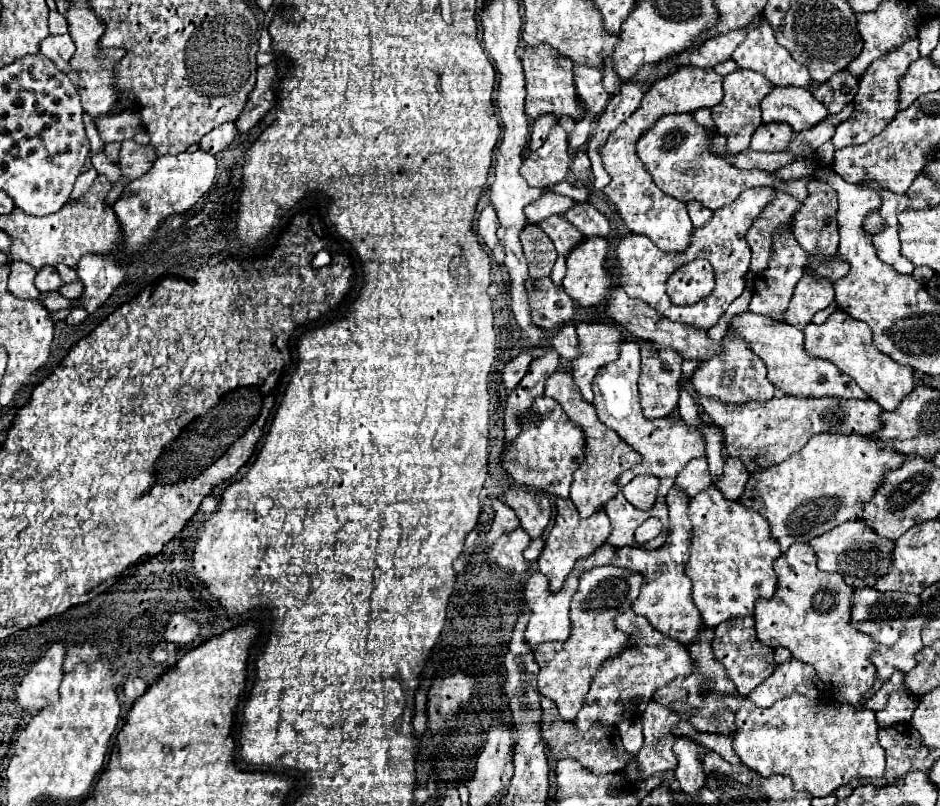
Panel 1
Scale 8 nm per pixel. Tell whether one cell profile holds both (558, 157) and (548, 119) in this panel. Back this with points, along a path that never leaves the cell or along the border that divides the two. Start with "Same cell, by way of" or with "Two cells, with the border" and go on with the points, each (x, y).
Two cells, with the border (529, 151), (541, 148), (548, 138), (549, 132), (558, 125)

